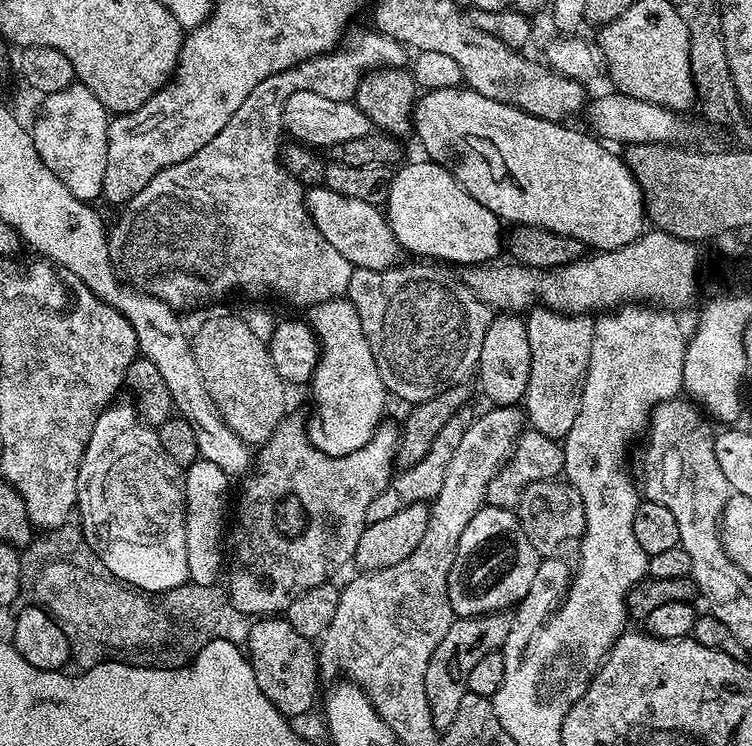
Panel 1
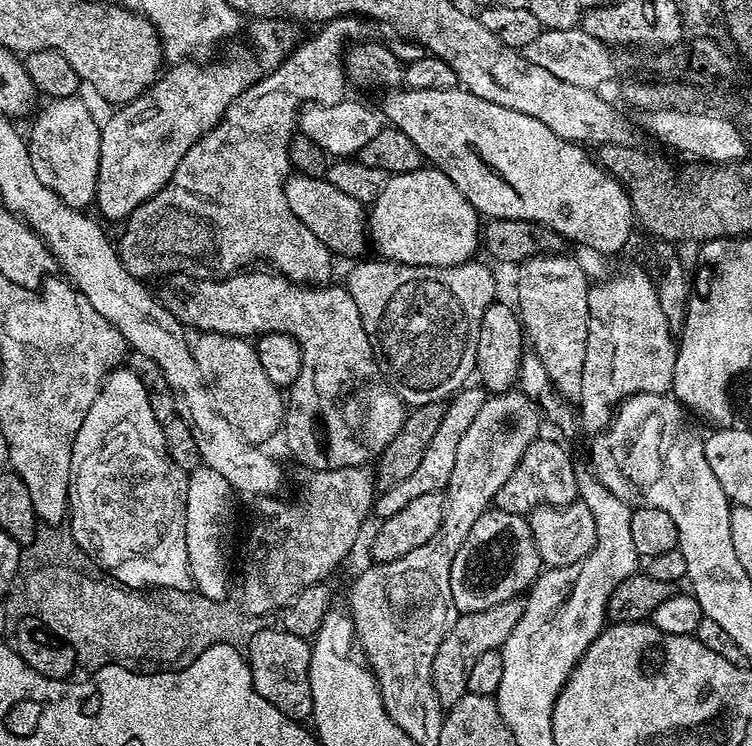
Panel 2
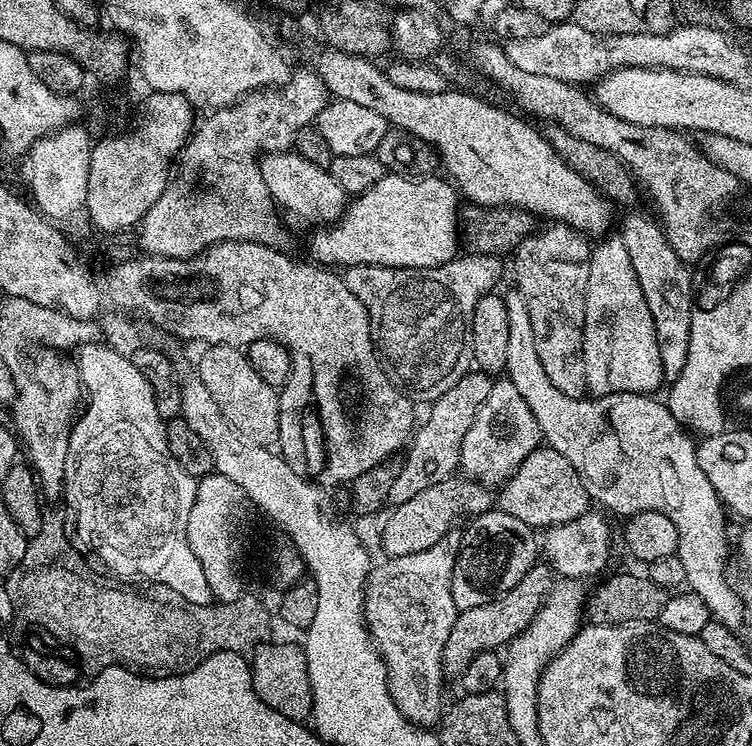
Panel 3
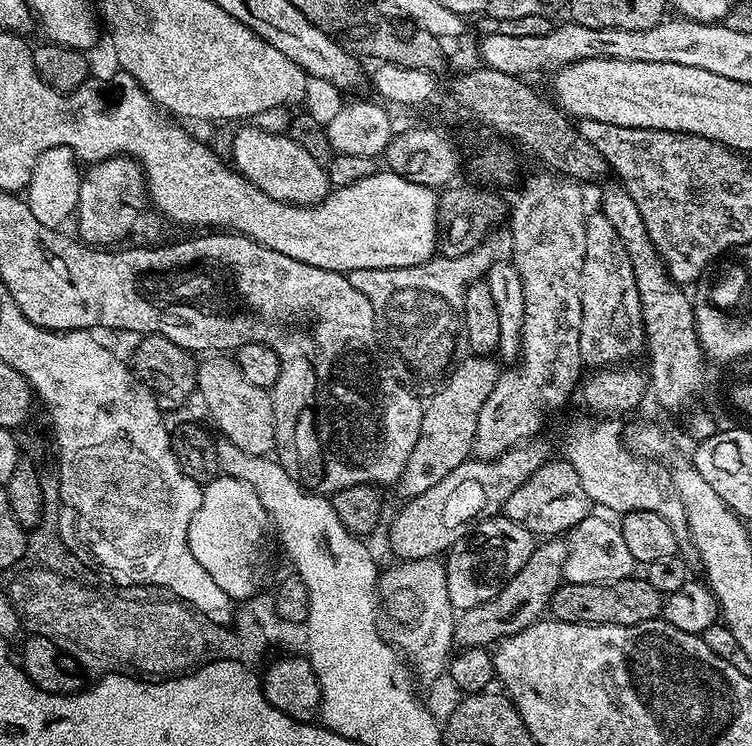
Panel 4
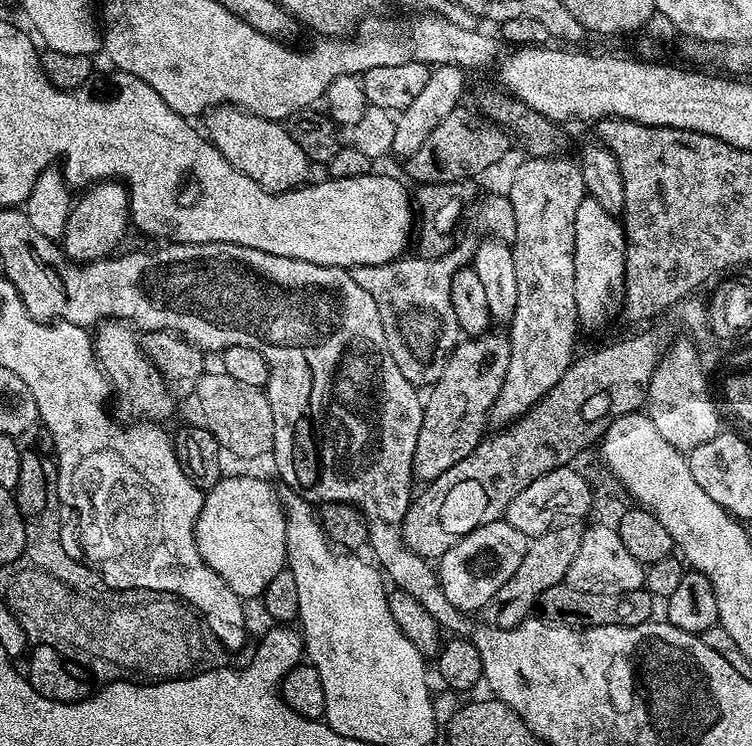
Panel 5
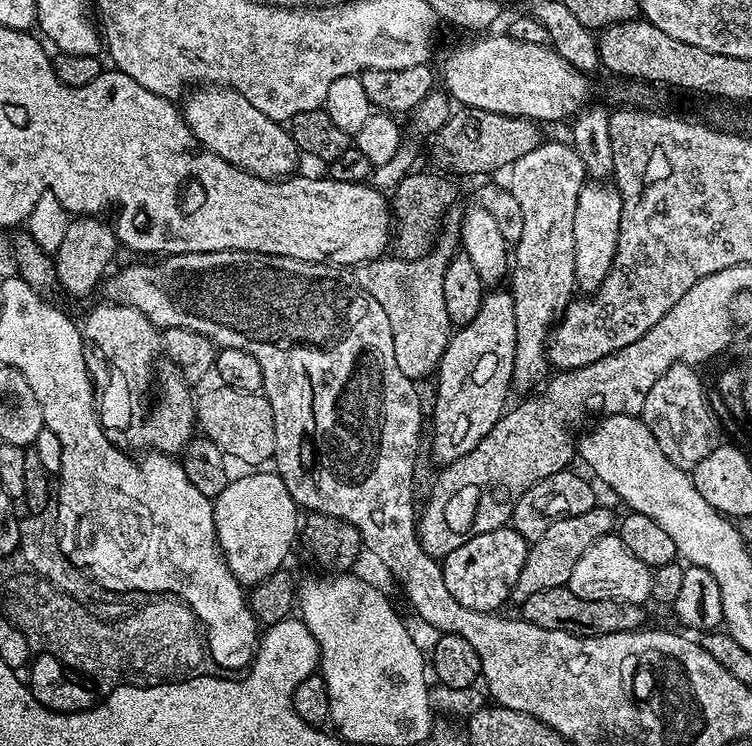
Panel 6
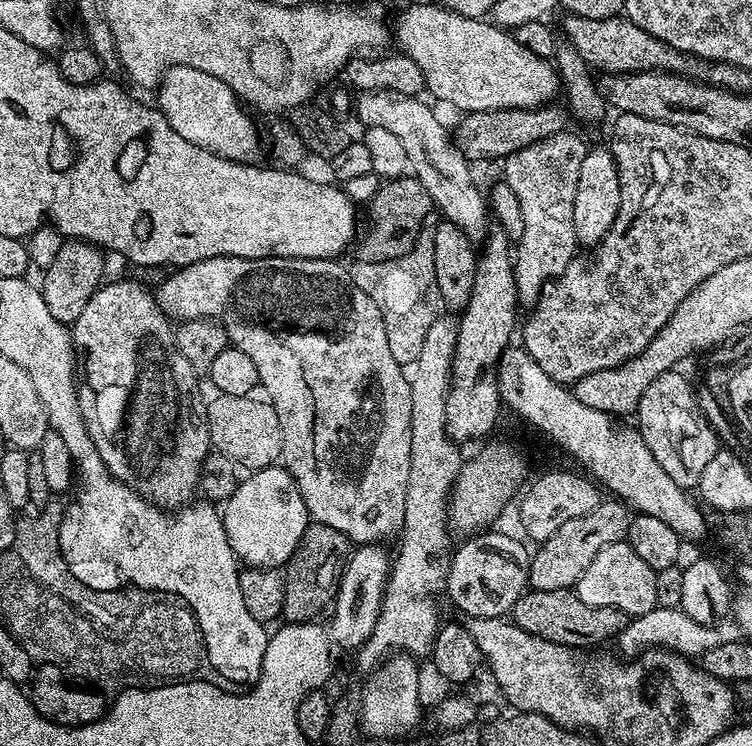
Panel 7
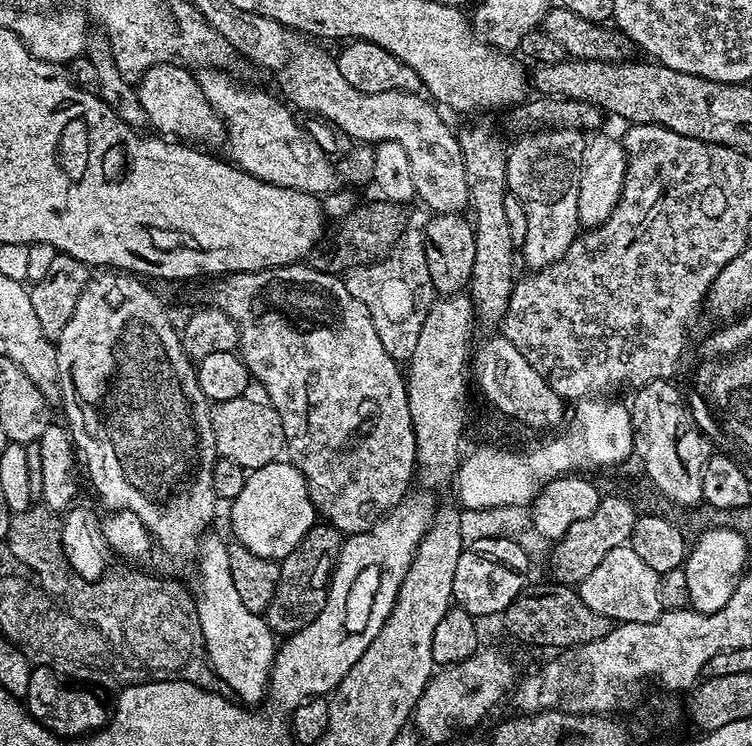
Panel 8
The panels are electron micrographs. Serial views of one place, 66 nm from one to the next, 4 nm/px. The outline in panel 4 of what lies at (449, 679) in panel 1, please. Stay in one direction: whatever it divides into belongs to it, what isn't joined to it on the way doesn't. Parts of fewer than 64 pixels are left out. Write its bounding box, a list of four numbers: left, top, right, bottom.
[452,538,568,648]

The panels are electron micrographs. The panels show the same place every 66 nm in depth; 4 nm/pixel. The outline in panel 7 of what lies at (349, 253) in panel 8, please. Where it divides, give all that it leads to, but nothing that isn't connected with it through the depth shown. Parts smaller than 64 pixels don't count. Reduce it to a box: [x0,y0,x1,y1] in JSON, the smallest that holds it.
[354,174,434,262]

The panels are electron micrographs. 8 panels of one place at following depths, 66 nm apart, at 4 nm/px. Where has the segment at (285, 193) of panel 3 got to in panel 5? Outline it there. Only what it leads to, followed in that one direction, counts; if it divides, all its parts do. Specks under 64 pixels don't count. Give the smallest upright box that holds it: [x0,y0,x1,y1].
[203,106,310,192]

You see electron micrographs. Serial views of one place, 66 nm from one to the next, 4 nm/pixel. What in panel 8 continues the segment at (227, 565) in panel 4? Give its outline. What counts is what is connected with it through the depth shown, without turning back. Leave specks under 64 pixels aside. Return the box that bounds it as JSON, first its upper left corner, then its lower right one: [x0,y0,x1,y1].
[230,458,318,562]

